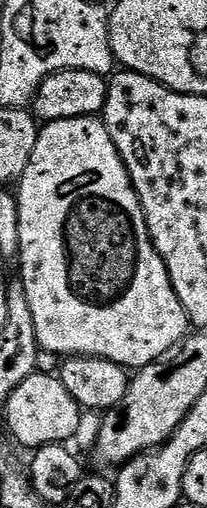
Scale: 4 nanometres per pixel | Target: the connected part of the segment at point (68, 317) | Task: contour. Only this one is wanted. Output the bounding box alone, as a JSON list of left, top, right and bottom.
[17,117,188,371]

